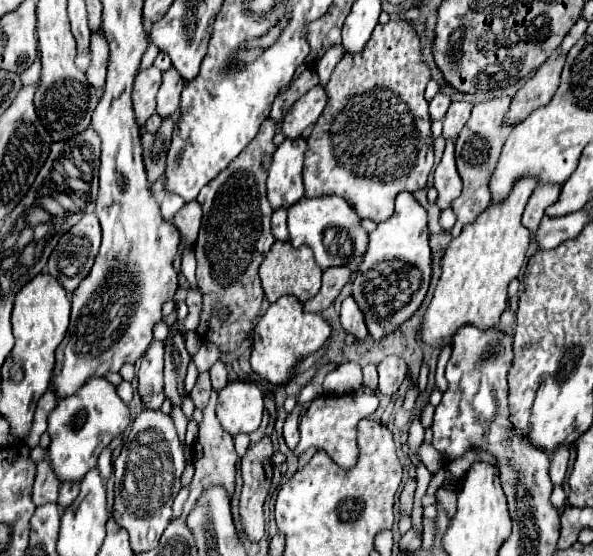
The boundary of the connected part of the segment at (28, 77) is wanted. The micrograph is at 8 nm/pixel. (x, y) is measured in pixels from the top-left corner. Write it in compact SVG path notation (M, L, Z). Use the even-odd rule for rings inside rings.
M38 54L35 62L23 73L20 74L22 85L30 85L36 83L40 79L41 59Z

